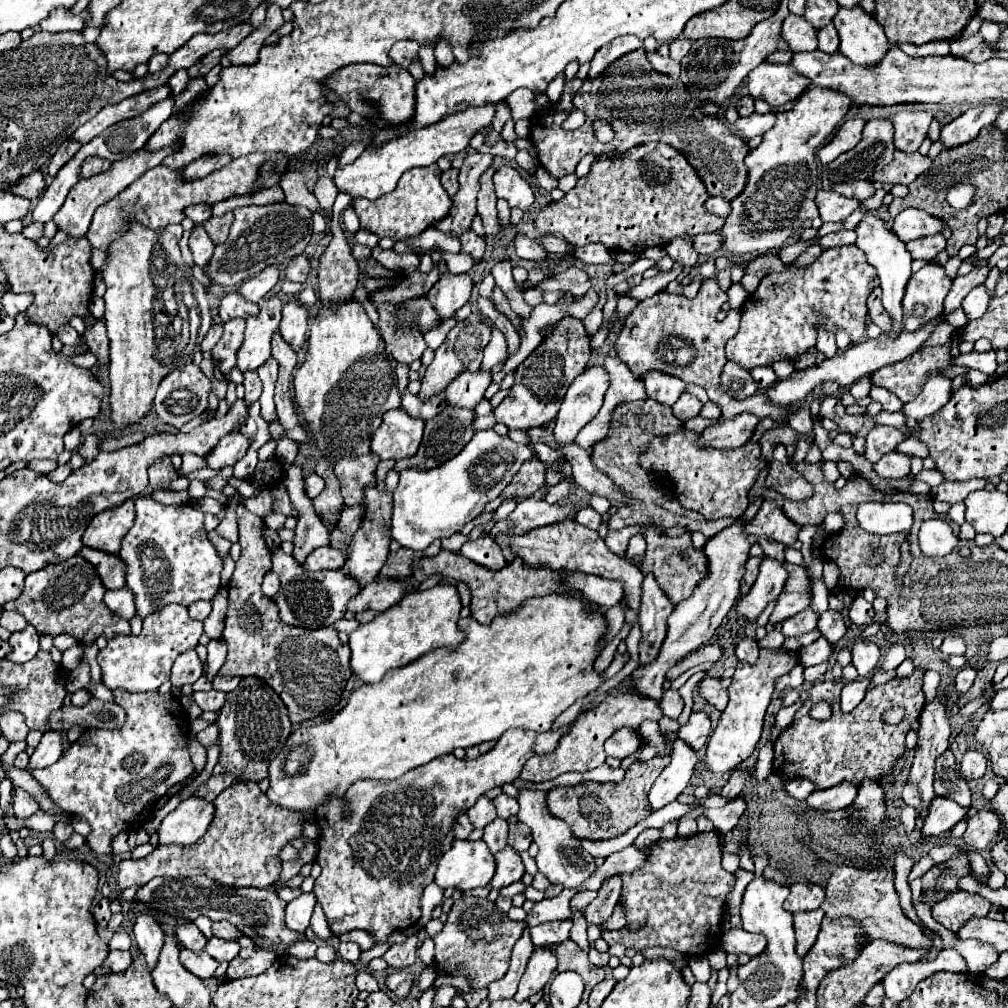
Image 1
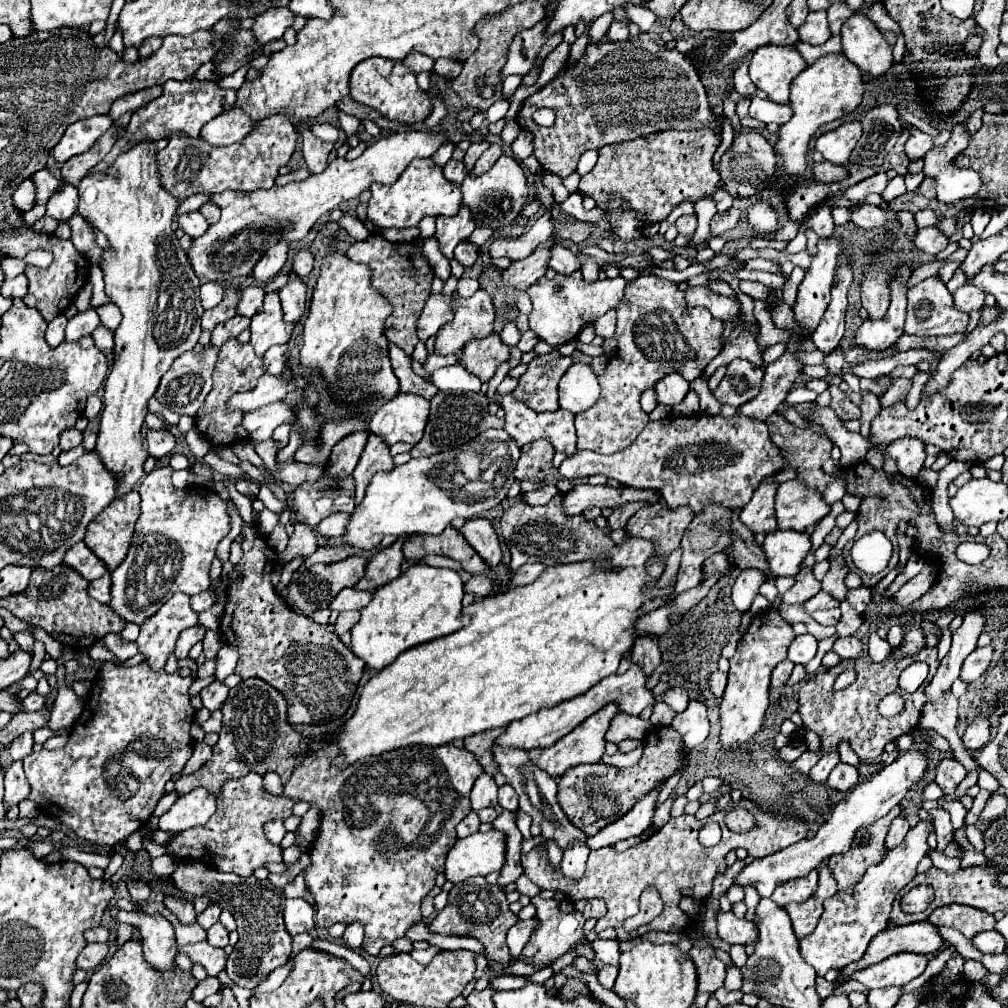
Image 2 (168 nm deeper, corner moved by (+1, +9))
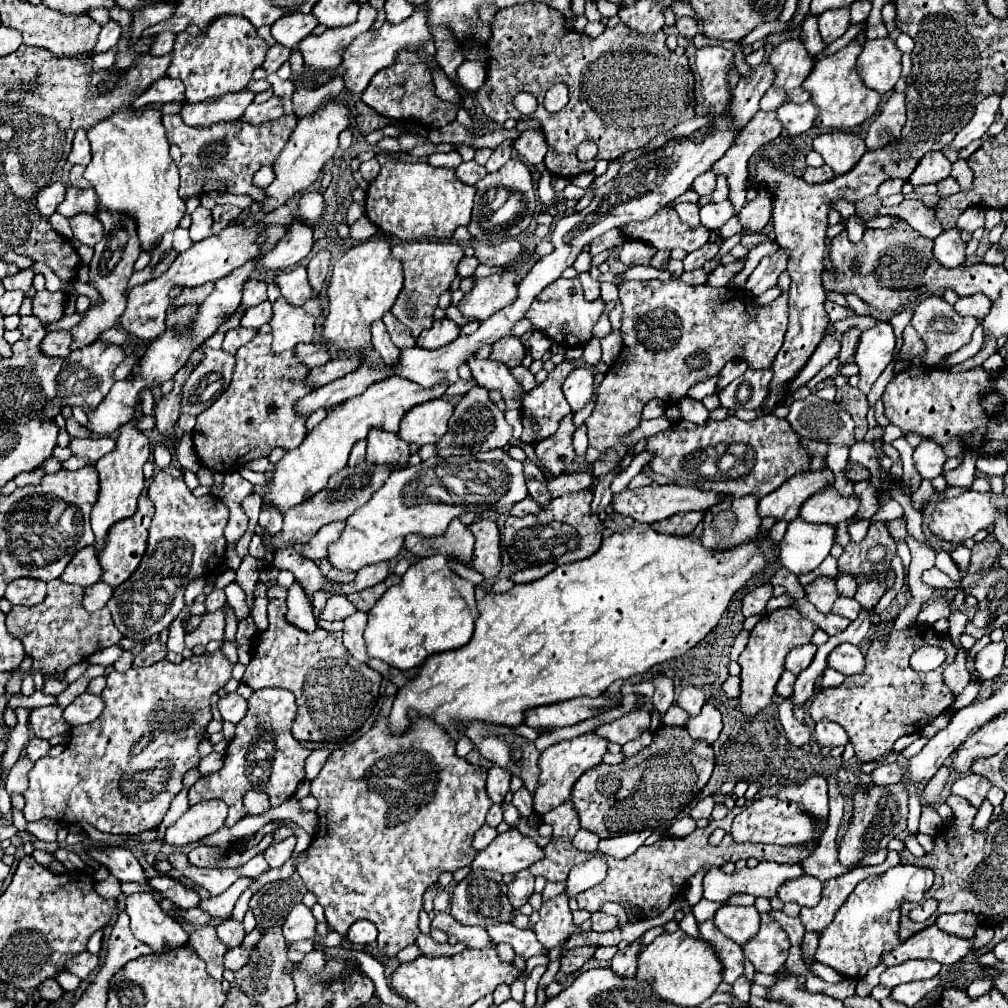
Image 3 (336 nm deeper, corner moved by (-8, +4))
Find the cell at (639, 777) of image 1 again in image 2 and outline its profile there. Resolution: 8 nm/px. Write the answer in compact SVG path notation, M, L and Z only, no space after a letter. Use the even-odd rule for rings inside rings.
M651 727L643 743L645 743L643 757L633 767L617 769L605 763L593 763L593 765L571 767L567 773L561 775L557 795L559 805L565 811L567 819L587 837L601 831L603 827L601 819L605 823L611 823L617 817L623 817L641 797L653 791L653 787L657 787L659 781L667 781L679 771L683 741L673 727Z

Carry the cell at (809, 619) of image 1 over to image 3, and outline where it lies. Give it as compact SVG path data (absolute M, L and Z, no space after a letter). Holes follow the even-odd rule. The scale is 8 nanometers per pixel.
M838 598L832 606L832 612L834 614L840 614L840 616L846 616L848 620L856 620L858 614L860 614L860 606L854 598Z

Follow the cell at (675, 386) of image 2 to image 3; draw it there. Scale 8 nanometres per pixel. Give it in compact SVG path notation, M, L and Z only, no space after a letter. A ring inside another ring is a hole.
M684 396L682 400L678 400L678 410L682 412L682 418L694 424L702 424L708 420L708 410L702 406L700 400L694 400L690 396Z

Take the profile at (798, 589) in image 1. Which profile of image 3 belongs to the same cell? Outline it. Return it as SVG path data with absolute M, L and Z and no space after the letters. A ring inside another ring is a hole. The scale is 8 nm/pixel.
M818 576L814 582L804 586L804 590L806 590L806 600L810 600L816 606L816 610L824 614L830 612L834 600L838 598L834 580L828 576Z

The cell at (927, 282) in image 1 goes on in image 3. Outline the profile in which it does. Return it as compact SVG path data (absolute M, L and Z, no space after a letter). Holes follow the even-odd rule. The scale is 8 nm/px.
M928 296L914 310L912 326L916 328L916 332L920 334L920 338L924 340L924 344L928 348L926 356L922 356L922 364L934 366L946 354L952 354L952 352L960 350L964 344L968 344L968 340L972 336L972 330L976 328L976 318L962 318L962 316L956 314L954 306L948 304L942 296Z

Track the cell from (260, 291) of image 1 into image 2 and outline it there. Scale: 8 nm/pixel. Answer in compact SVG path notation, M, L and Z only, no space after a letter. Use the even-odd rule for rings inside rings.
M279 241L277 245L273 245L271 249L265 251L265 255L253 267L253 277L255 277L255 281L259 285L271 281L281 271L281 267L287 261L287 251L289 251L289 243L287 241Z

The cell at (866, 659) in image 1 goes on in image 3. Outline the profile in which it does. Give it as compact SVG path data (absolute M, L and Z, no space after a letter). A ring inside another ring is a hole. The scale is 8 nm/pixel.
M840 644L830 652L828 666L842 672L844 676L856 674L864 668L864 654L854 644Z

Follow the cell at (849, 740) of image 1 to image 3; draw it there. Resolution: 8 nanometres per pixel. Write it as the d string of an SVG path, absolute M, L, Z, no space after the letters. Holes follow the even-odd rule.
M916 624L908 630L892 630L888 642L882 644L882 634L872 640L872 646L866 652L866 668L860 674L848 676L840 686L820 688L812 702L810 714L812 720L818 722L828 718L840 724L856 750L856 758L860 762L880 760L886 752L892 752L892 746L898 738L906 734L918 734L928 722L946 712L952 704L952 694L944 684L944 668L954 662L956 648L952 642L942 640L930 626ZM922 646L938 646L946 650L946 662L932 672L916 672L910 668L908 660L912 652Z

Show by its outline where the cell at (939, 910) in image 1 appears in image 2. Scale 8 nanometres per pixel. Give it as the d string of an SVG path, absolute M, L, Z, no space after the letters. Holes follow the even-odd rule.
M967 905L939 907L929 915L929 921L937 927L953 927L953 929L961 931L967 939L973 939L977 933L989 931L995 925L993 915L989 915L981 909L967 907Z

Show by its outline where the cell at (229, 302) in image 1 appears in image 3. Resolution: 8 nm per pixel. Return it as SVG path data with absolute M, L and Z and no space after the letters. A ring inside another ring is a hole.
M266 300L266 302L262 302L262 304L258 304L258 306L250 308L250 310L246 310L244 316L242 316L242 320L240 320L240 326L258 330L262 324L268 324L270 320L272 320L272 304L270 304L270 300Z

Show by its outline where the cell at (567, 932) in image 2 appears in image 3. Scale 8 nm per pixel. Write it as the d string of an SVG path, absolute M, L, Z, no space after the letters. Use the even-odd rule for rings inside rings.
M560 894L554 900L548 900L540 908L540 920L534 928L538 942L546 950L552 950L560 946L564 940L568 940L574 934L588 932L591 929L591 921L586 920L581 926L574 926L572 922L572 912L568 908L568 896Z

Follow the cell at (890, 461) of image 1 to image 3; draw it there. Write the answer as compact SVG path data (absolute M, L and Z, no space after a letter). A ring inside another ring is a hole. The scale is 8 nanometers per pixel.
M922 440L914 450L914 468L920 472L922 478L936 478L942 474L942 464L946 462L946 454L940 446L934 446L934 442Z

